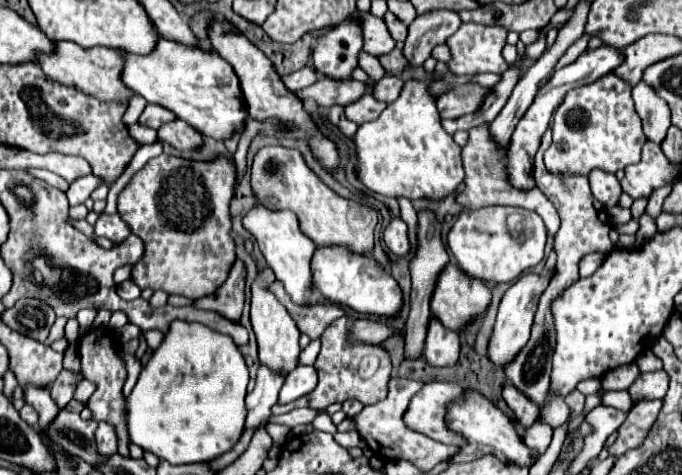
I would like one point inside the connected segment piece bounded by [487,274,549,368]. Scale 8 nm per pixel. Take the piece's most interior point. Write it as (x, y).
(516, 311)

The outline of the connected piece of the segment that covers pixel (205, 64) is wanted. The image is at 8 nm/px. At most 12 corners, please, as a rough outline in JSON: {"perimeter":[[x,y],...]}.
{"perimeter":[[161,38],[121,80],[201,134],[227,140],[247,116],[227,60]]}

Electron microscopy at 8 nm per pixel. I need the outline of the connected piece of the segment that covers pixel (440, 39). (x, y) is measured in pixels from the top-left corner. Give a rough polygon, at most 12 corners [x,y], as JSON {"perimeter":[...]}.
{"perimeter":[[429,12],[409,24],[405,56],[421,66],[461,26],[457,12]]}

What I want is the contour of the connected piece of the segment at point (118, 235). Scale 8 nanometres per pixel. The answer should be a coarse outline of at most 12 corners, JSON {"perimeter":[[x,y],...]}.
{"perimeter":[[101,214],[93,228],[111,242],[131,234],[119,214]]}

